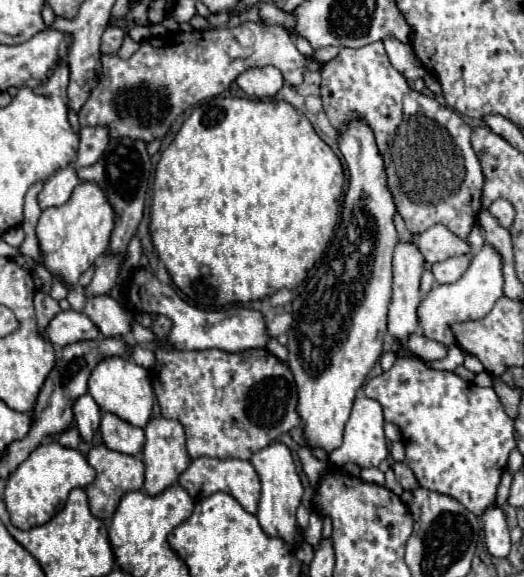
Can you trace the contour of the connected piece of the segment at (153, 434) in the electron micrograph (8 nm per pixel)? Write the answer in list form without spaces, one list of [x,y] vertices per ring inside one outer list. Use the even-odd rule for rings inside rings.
[[[153,417],[145,427],[145,445],[141,459],[145,463],[145,491],[149,495],[159,495],[167,487],[171,487],[177,481],[177,475],[185,471],[185,467],[191,463],[191,457],[185,447],[185,429],[175,419],[165,417]]]

